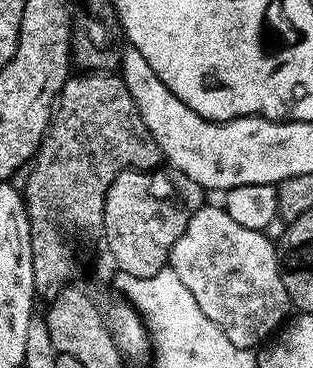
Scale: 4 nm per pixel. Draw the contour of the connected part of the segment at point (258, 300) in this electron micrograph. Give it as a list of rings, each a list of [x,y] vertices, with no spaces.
[[[206,203],[195,210],[191,222],[187,222],[187,230],[179,234],[179,242],[175,242],[169,255],[168,267],[173,268],[183,286],[191,290],[195,302],[199,302],[199,310],[203,310],[203,314],[207,314],[207,318],[211,318],[211,322],[215,322],[219,330],[235,342],[235,346],[250,350],[264,345],[286,323],[291,312],[287,290],[283,290],[283,278],[277,265],[277,244],[265,235],[262,229],[239,226],[239,222],[235,222],[224,207],[217,205],[216,208]]]

